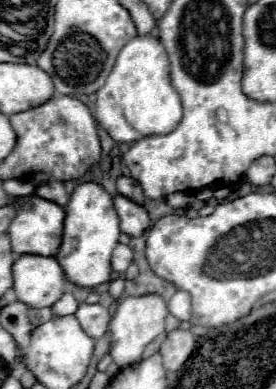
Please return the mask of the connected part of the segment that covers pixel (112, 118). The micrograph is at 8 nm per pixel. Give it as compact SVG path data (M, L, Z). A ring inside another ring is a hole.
M153 34L135 36L121 48L117 62L115 62L111 74L107 76L105 86L97 90L97 102L95 102L95 118L97 118L99 126L105 128L115 142L133 142L145 134L167 134L177 128L183 112L181 112L179 94L171 86L169 70L171 70L169 56L167 56L161 40Z

